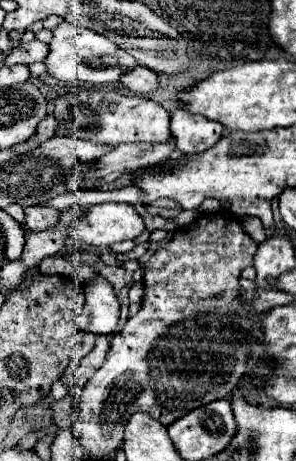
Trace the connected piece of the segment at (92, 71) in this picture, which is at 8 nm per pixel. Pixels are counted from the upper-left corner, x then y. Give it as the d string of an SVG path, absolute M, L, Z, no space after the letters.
M61 22L53 30L53 38L49 42L49 54L45 58L47 74L61 82L85 82L89 86L109 86L117 82L121 70L135 66L135 58L129 56L125 50L117 48L107 36L101 36L93 30Z

